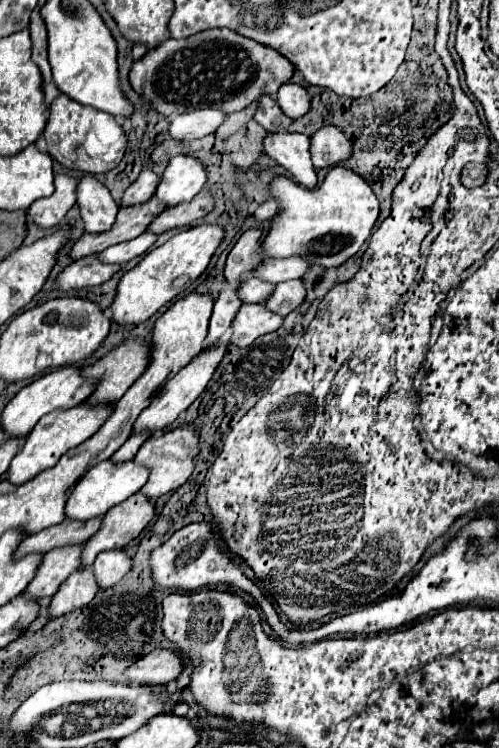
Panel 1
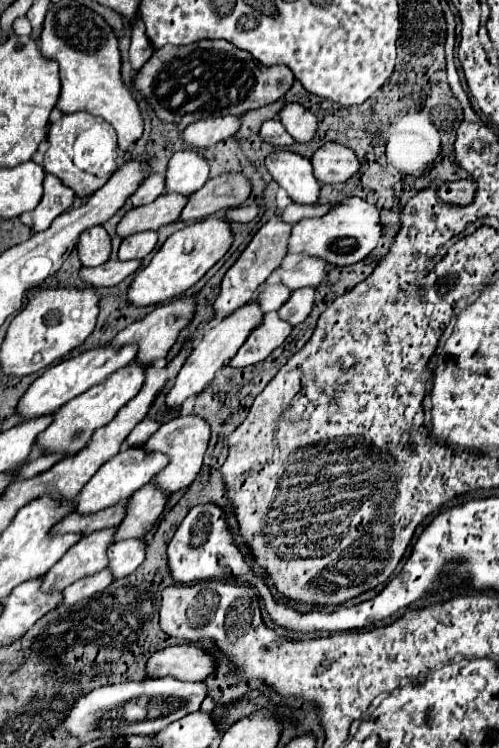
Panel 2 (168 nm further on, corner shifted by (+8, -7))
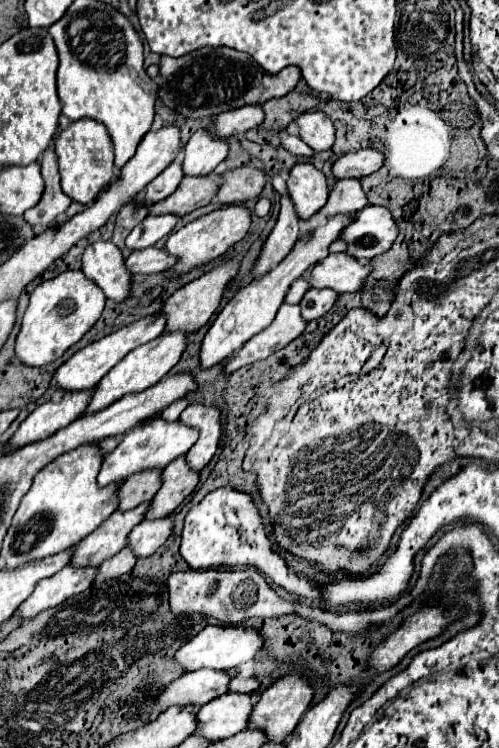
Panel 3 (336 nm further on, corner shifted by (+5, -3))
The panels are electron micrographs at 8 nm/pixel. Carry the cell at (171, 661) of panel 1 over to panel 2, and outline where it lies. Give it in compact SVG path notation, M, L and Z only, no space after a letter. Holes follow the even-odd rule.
M177 644L155 652L147 662L147 676L175 676L179 680L203 682L215 672L215 658L199 644Z

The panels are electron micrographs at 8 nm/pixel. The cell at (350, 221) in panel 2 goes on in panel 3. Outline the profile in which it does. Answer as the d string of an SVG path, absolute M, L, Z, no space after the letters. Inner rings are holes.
M366 206L354 212L354 224L346 226L340 240L348 244L346 254L356 260L370 260L386 252L398 236L396 222L388 208Z

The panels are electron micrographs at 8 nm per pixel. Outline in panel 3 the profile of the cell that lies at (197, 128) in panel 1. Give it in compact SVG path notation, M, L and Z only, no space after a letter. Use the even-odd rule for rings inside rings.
M260 104L228 110L228 112L222 112L214 120L214 134L218 138L230 138L236 134L244 134L246 130L260 126L262 120L264 120L264 112Z

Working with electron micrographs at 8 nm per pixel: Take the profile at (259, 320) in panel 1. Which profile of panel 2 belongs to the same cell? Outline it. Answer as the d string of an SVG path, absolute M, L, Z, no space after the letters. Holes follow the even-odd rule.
M269 312L265 316L267 320L263 320L263 324L255 332L251 332L247 344L243 344L243 348L239 348L239 352L235 354L235 360L231 360L231 368L245 368L263 362L291 334L293 326L281 320L277 312Z

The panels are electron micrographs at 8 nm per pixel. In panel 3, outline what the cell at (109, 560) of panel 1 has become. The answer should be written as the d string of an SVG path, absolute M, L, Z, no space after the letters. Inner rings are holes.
M170 516L158 520L144 520L134 528L134 532L130 532L130 540L126 548L130 548L138 560L152 556L166 542L170 532L172 532Z

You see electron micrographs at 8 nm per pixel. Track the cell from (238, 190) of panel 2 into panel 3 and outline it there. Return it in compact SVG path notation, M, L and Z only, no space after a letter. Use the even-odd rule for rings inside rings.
M250 166L224 170L220 176L222 176L222 184L214 200L224 206L258 198L266 182L264 172L258 168L250 168Z

